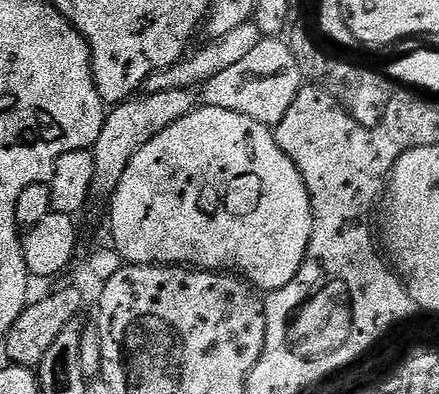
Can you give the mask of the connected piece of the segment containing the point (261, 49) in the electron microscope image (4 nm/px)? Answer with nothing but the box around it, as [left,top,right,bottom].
[200,37,302,127]

